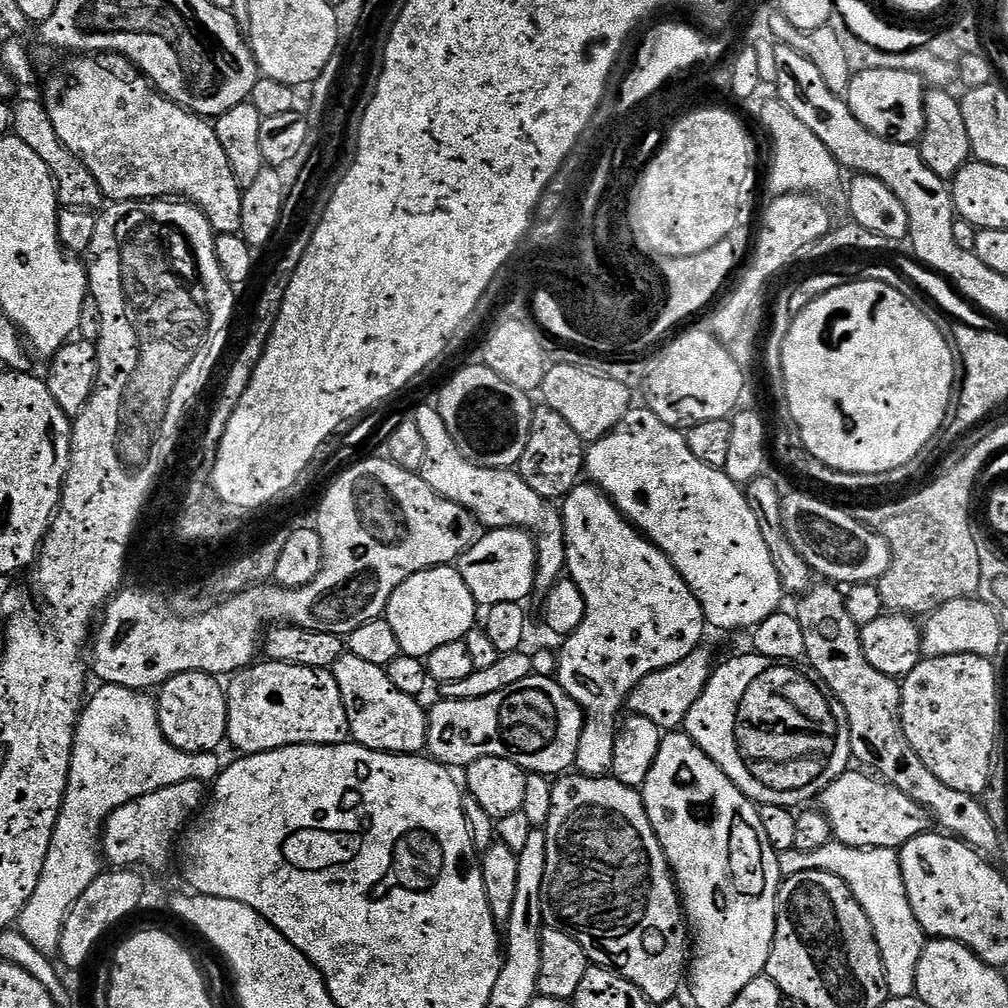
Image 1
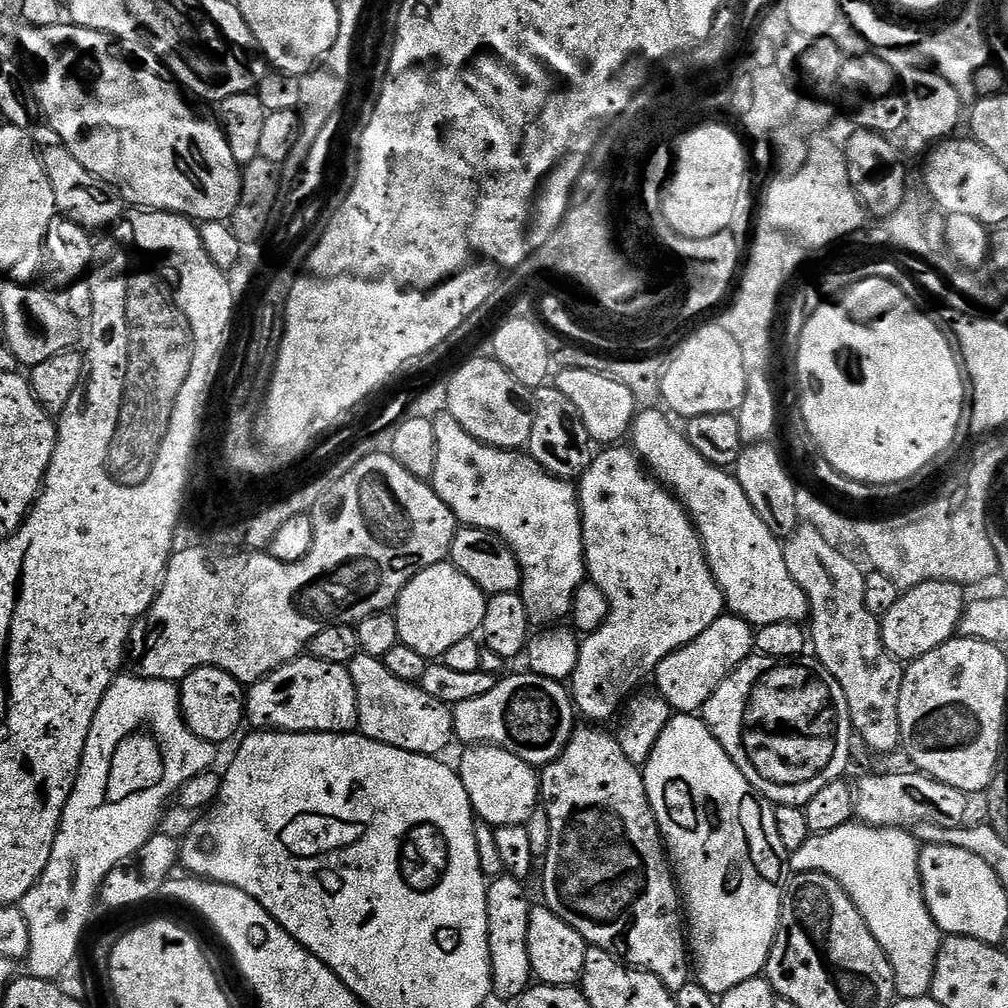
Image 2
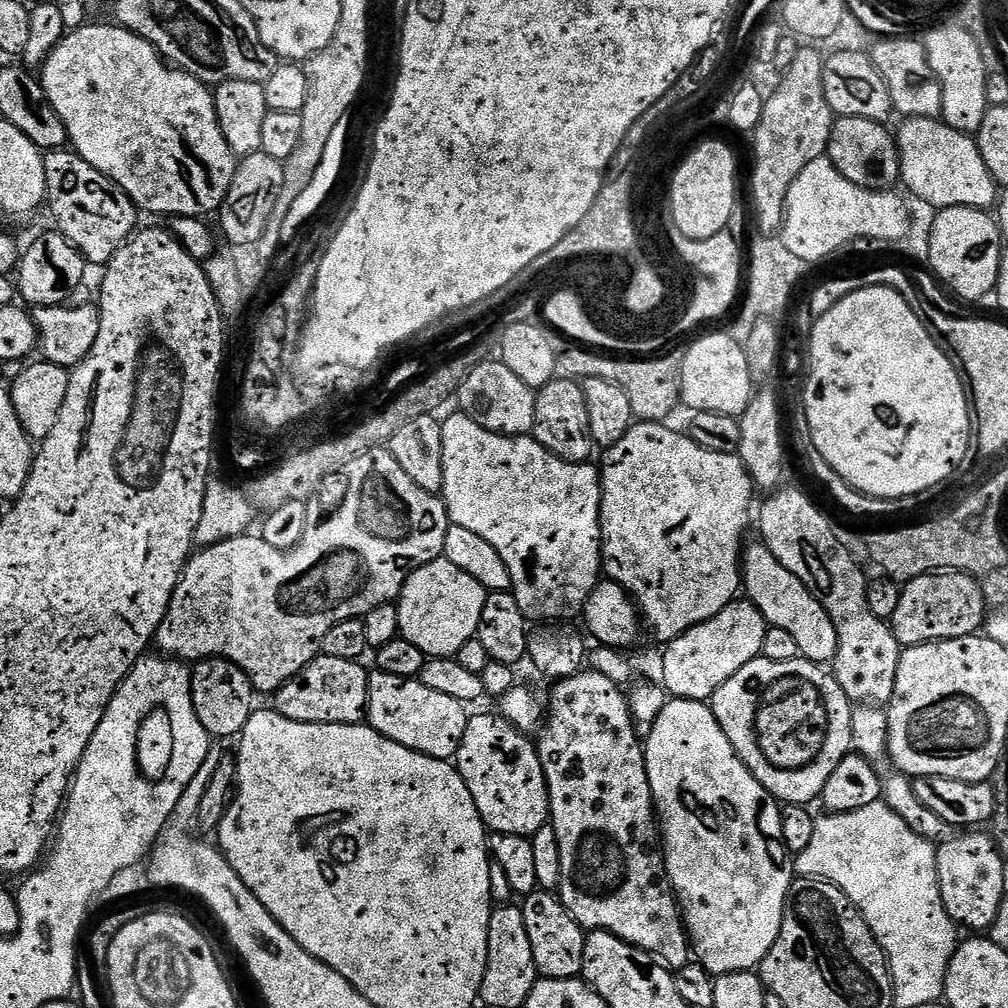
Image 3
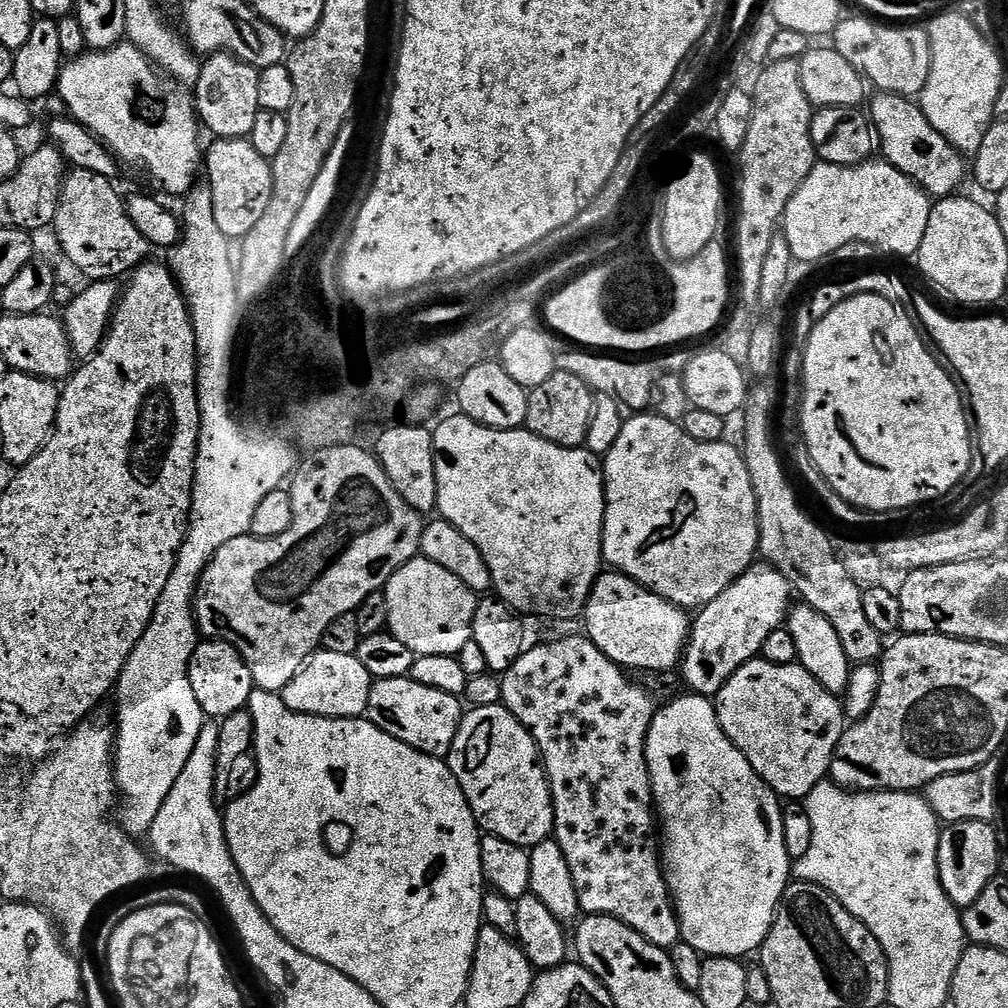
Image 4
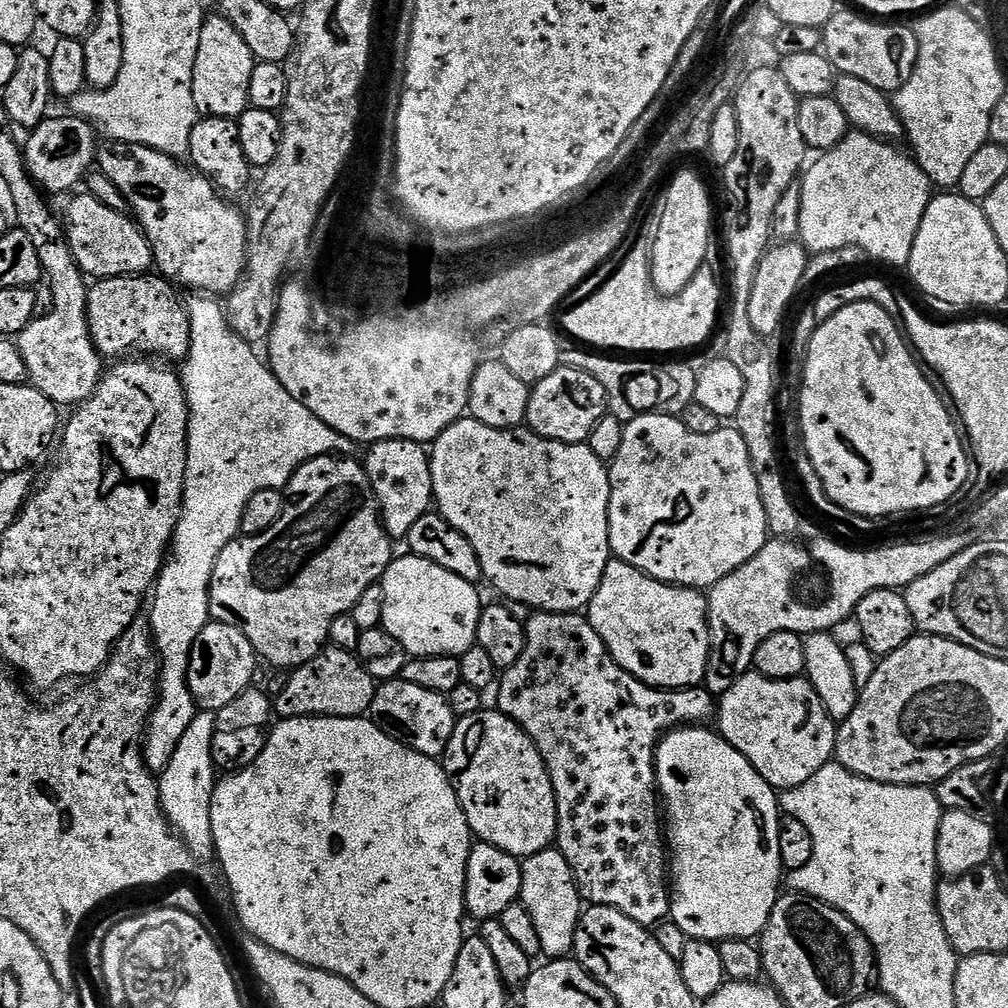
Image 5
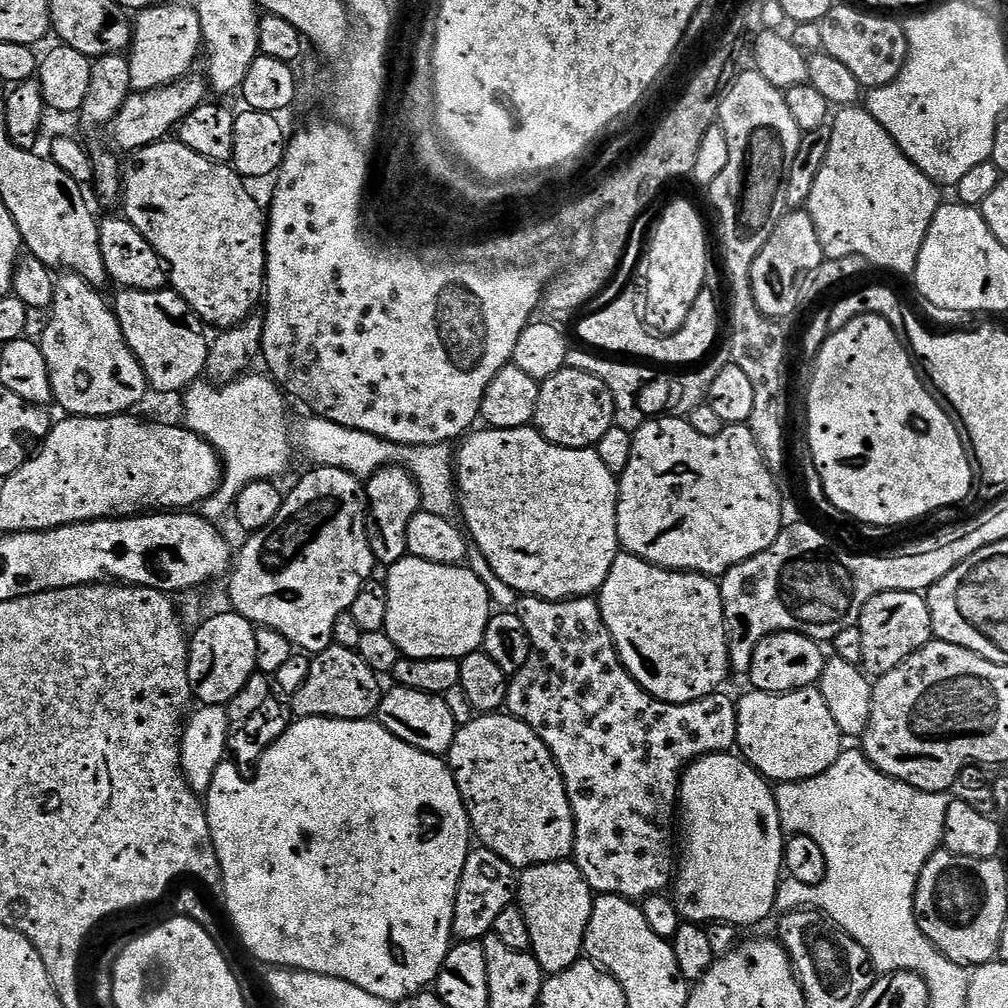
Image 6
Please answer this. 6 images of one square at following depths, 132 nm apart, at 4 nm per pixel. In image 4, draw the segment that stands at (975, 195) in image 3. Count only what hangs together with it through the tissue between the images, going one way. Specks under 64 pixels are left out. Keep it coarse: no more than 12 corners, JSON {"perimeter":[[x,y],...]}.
{"perimeter":[[875,93],[881,157],[929,197],[959,189],[963,155],[913,99]]}

